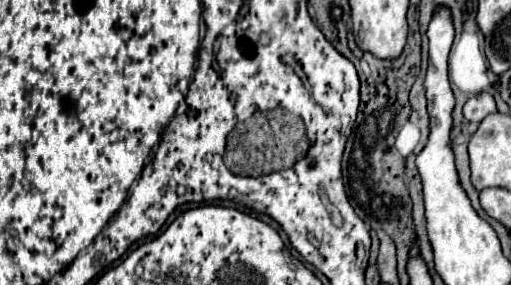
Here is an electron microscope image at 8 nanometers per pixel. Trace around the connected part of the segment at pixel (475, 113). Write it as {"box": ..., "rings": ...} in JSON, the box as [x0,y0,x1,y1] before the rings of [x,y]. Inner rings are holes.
{"box":[463,93,495,123],"rings":[[[479,93],[463,105],[463,115],[469,123],[481,123],[487,115],[495,113],[495,101],[489,93]]]}

